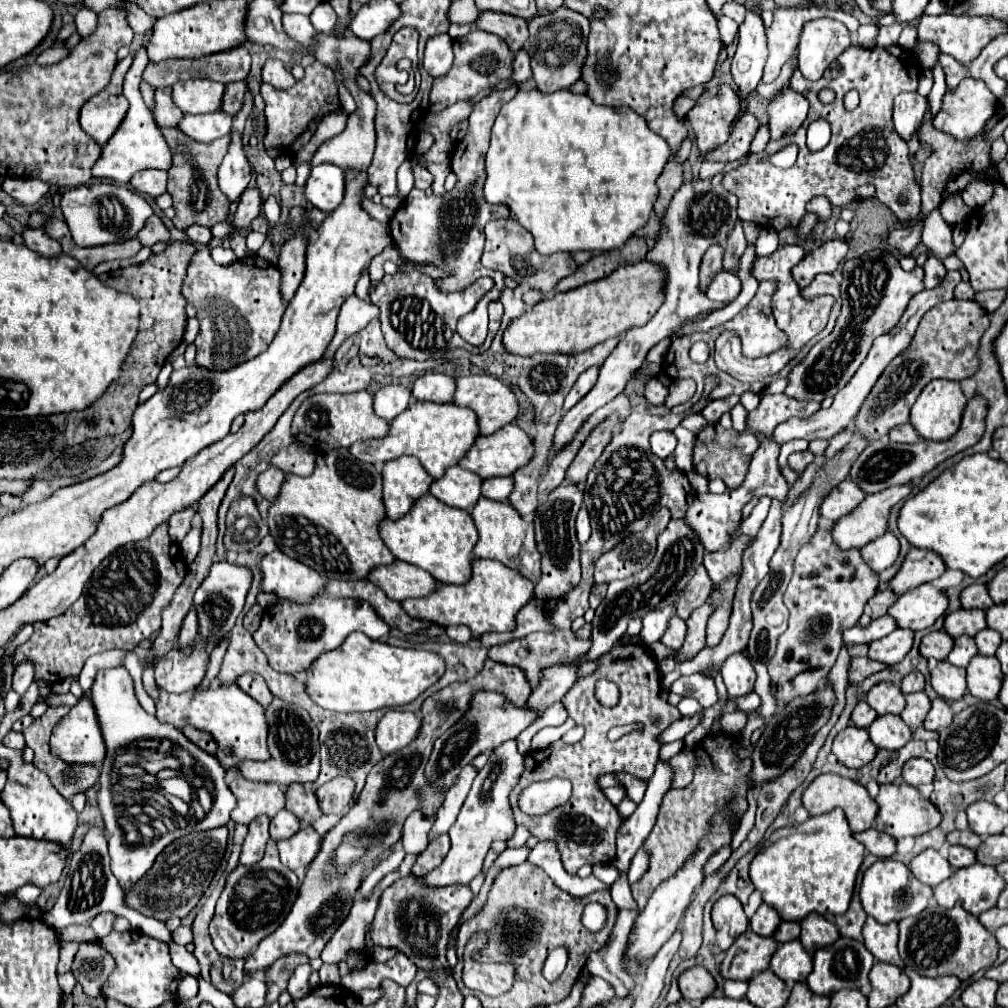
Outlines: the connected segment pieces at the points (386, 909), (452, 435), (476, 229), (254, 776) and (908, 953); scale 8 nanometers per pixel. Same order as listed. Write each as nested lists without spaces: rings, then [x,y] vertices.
[[[412,874],[400,878],[380,896],[372,922],[372,940],[376,946],[396,946],[406,956],[418,956],[420,960],[416,964],[420,968],[446,968],[448,934],[472,898],[470,886],[426,888]]]
[[[414,400],[400,416],[390,422],[390,432],[384,436],[384,440],[360,440],[350,446],[350,454],[370,464],[382,464],[404,454],[416,456],[426,472],[438,478],[468,452],[476,436],[476,414],[470,408],[456,404],[424,404]]]
[[[508,88],[504,92],[494,92],[484,96],[472,110],[470,116],[470,128],[462,142],[454,144],[452,150],[452,170],[458,176],[458,184],[454,190],[444,194],[442,198],[424,196],[422,190],[412,188],[412,192],[406,196],[402,206],[394,214],[394,228],[392,238],[396,246],[400,248],[402,256],[406,256],[412,262],[432,262],[436,266],[454,270],[456,274],[452,278],[440,278],[438,284],[442,290],[456,290],[456,288],[468,288],[472,282],[476,282],[480,276],[492,276],[492,270],[486,270],[480,264],[482,248],[484,248],[484,226],[490,220],[508,218],[508,208],[492,206],[482,200],[482,184],[486,178],[484,172],[484,156],[490,144],[490,128],[500,112],[500,108],[514,98],[518,88]]]
[[[274,698],[266,710],[268,722],[268,750],[270,758],[264,762],[244,760],[238,764],[238,772],[256,782],[274,782],[280,786],[290,786],[294,782],[314,782],[320,772],[320,742],[318,742],[318,728],[310,714],[296,704],[288,704],[280,698]]]
[[[938,904],[928,906],[914,918],[904,918],[900,924],[900,958],[906,968],[914,970],[920,976],[938,978],[954,974],[960,980],[970,978],[980,968],[990,968],[998,954],[996,938],[978,922],[976,916],[964,912],[964,908],[940,908]]]

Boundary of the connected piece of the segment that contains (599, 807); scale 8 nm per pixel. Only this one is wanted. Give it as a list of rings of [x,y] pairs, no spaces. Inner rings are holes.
[[[630,644],[630,654],[624,652],[624,646],[614,646],[608,654],[600,656],[600,666],[588,674],[582,676],[570,692],[564,694],[562,698],[564,708],[568,710],[568,716],[584,726],[586,734],[580,742],[576,744],[566,744],[566,742],[554,742],[550,744],[544,752],[532,752],[526,756],[526,768],[516,784],[518,794],[520,790],[534,782],[534,780],[546,780],[546,778],[568,778],[572,782],[572,796],[564,806],[558,806],[550,810],[548,814],[542,816],[528,816],[524,814],[512,800],[510,808],[514,812],[516,826],[526,826],[532,836],[540,840],[556,840],[556,846],[560,848],[560,860],[564,864],[564,870],[568,874],[576,874],[576,870],[584,864],[612,864],[616,856],[616,832],[622,824],[622,818],[616,810],[616,806],[606,798],[602,792],[598,778],[604,774],[614,774],[614,772],[628,772],[634,776],[644,776],[650,778],[658,760],[660,752],[660,740],[658,736],[676,720],[682,718],[680,710],[676,706],[670,706],[666,700],[660,698],[660,672],[658,664],[652,658],[648,646],[644,644]],[[600,678],[606,678],[614,682],[620,690],[618,704],[608,708],[602,706],[596,698],[596,682]],[[658,716],[662,724],[654,726],[652,718]],[[622,724],[642,724],[640,730],[630,732],[626,738],[620,738],[618,742],[606,740],[606,734],[612,726],[622,726]]]

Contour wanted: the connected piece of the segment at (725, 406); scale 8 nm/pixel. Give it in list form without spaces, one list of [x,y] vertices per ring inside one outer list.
[[[728,396],[728,398],[724,398],[724,400],[714,400],[714,402],[710,402],[704,410],[702,410],[702,416],[712,424],[712,422],[718,422],[718,418],[720,418],[720,414],[722,412],[728,412],[734,404],[738,404],[738,396]]]

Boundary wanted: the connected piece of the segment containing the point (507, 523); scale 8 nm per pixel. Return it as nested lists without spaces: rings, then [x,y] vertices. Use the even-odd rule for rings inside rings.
[[[480,498],[470,512],[476,528],[478,542],[474,546],[476,558],[490,558],[506,564],[508,568],[518,570],[522,576],[528,576],[532,582],[540,580],[540,552],[534,542],[534,524],[520,518],[520,514],[506,502],[492,502],[488,498]]]

